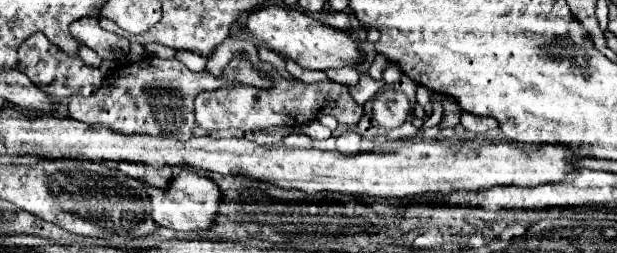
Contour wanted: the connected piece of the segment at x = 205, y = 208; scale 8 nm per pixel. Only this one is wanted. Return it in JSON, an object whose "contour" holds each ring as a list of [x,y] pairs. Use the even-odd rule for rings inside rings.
{"contour":[[[181,171],[177,177],[171,180],[171,185],[167,186],[167,190],[151,187],[141,179],[137,179],[137,181],[144,186],[148,197],[153,201],[151,212],[157,225],[186,232],[205,230],[213,224],[215,214],[217,214],[217,200],[221,198],[221,190],[217,188],[217,184],[211,178]]]}

